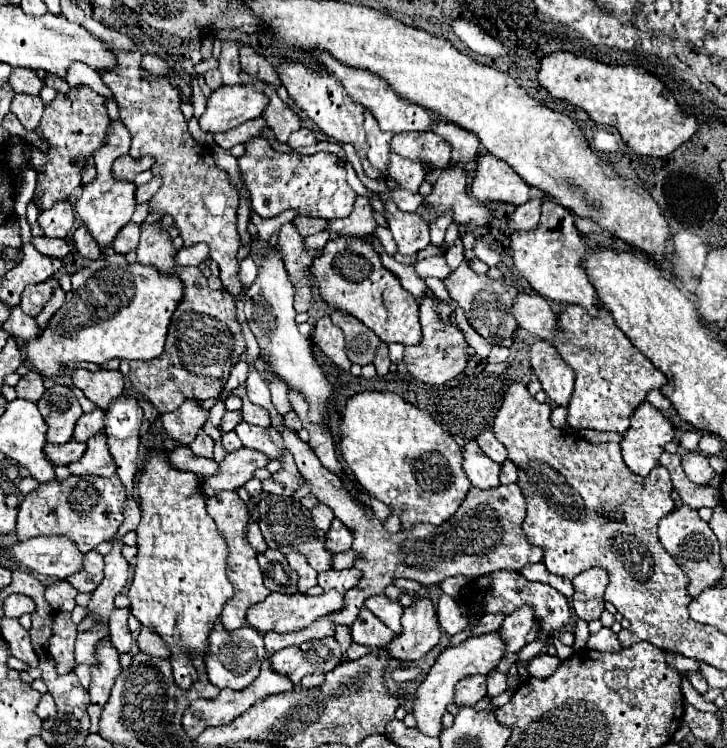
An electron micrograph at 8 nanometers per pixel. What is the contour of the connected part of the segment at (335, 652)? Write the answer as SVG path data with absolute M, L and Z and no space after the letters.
M322 638L274 652L268 656L268 662L276 674L290 678L294 688L300 688L300 680L304 676L334 670L338 666L340 652L340 644L334 638Z

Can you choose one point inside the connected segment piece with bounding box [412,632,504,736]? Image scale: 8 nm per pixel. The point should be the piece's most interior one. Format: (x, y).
(479, 654)

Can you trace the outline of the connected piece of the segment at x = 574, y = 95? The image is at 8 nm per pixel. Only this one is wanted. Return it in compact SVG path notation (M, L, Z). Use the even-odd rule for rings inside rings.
M554 52L538 60L536 76L550 96L582 108L602 126L616 126L626 146L638 156L668 156L696 132L694 118L686 116L664 84L644 68L610 66L570 52Z

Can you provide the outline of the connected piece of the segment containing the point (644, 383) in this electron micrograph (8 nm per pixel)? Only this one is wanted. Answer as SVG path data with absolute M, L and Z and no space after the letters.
M568 306L560 314L560 326L564 328L564 334L554 340L554 346L576 374L576 386L568 404L568 424L576 430L592 428L592 430L614 430L624 434L630 426L630 414L636 410L640 402L644 402L646 394L652 388L660 388L666 384L666 376L658 368L654 368L650 360L626 338L626 334L614 324L614 318L606 308L602 308L598 316L590 316L580 306Z

